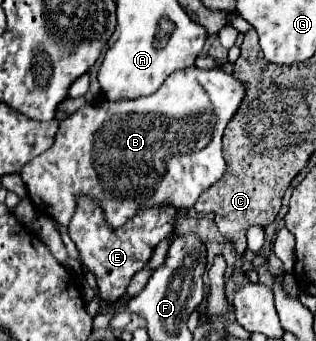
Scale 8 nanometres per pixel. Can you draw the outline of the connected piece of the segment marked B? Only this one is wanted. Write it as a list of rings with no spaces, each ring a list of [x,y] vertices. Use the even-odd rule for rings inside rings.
[[[190,67],[178,73],[172,73],[162,87],[138,99],[122,99],[114,103],[96,103],[86,105],[60,121],[60,129],[54,137],[50,149],[42,155],[30,159],[20,175],[26,183],[30,201],[44,209],[44,213],[54,219],[56,223],[68,227],[74,211],[78,207],[78,197],[86,193],[86,197],[94,197],[98,207],[104,213],[104,221],[110,229],[124,227],[130,217],[138,211],[152,209],[152,207],[174,207],[174,209],[188,209],[206,191],[214,185],[224,173],[224,157],[222,157],[222,131],[238,109],[242,101],[244,87],[234,77],[228,75],[224,69],[198,69]],[[114,117],[124,117],[120,125],[114,123]]]

